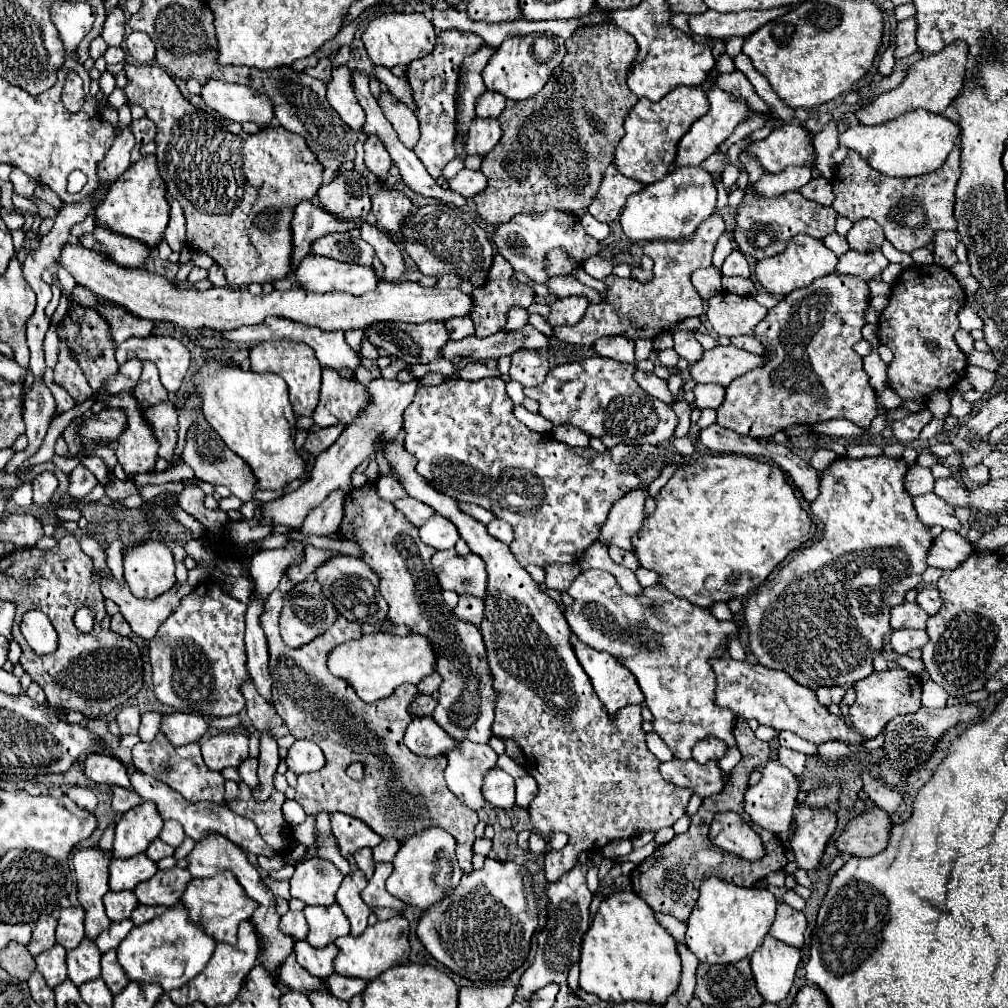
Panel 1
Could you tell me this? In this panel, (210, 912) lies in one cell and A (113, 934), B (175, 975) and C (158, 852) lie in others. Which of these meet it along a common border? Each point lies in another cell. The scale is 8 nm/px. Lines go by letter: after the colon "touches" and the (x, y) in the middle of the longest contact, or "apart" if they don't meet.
A: apart
B: touches (196, 924)
C: apart

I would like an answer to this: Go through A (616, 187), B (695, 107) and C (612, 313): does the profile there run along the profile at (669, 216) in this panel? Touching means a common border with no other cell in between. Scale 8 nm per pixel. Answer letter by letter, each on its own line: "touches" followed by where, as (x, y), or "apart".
A: touches (627, 199)
B: touches (662, 178)
C: touches (682, 239)

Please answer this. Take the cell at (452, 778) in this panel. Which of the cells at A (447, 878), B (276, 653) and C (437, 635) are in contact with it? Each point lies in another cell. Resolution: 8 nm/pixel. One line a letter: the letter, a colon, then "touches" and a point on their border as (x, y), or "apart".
A: apart
B: touches (451, 791)
C: touches (473, 742)

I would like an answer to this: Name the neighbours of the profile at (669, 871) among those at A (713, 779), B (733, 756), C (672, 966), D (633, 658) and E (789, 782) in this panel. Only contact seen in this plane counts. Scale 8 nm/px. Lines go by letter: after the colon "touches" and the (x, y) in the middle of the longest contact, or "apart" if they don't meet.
A: touches (717, 793)
B: touches (738, 762)
C: touches (643, 900)
D: touches (733, 733)
E: touches (776, 835)

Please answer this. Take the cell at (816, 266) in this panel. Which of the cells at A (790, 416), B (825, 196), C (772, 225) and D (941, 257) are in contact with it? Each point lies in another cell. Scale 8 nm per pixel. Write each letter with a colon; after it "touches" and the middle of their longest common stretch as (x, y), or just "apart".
A: touches (808, 286)
B: apart
C: touches (789, 241)
D: apart

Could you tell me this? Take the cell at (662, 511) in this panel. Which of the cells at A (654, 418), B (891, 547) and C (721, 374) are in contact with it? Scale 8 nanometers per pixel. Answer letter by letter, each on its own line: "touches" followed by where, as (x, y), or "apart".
A: apart
B: touches (754, 589)
C: apart

